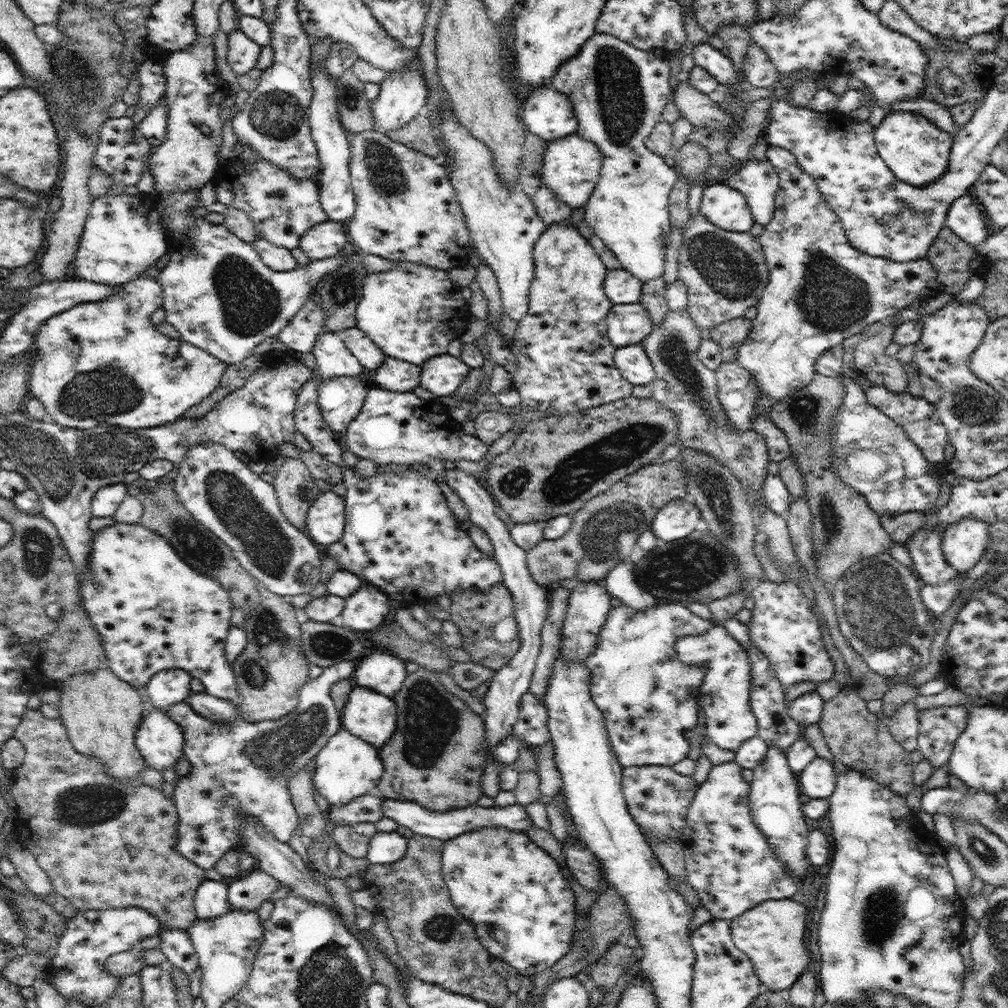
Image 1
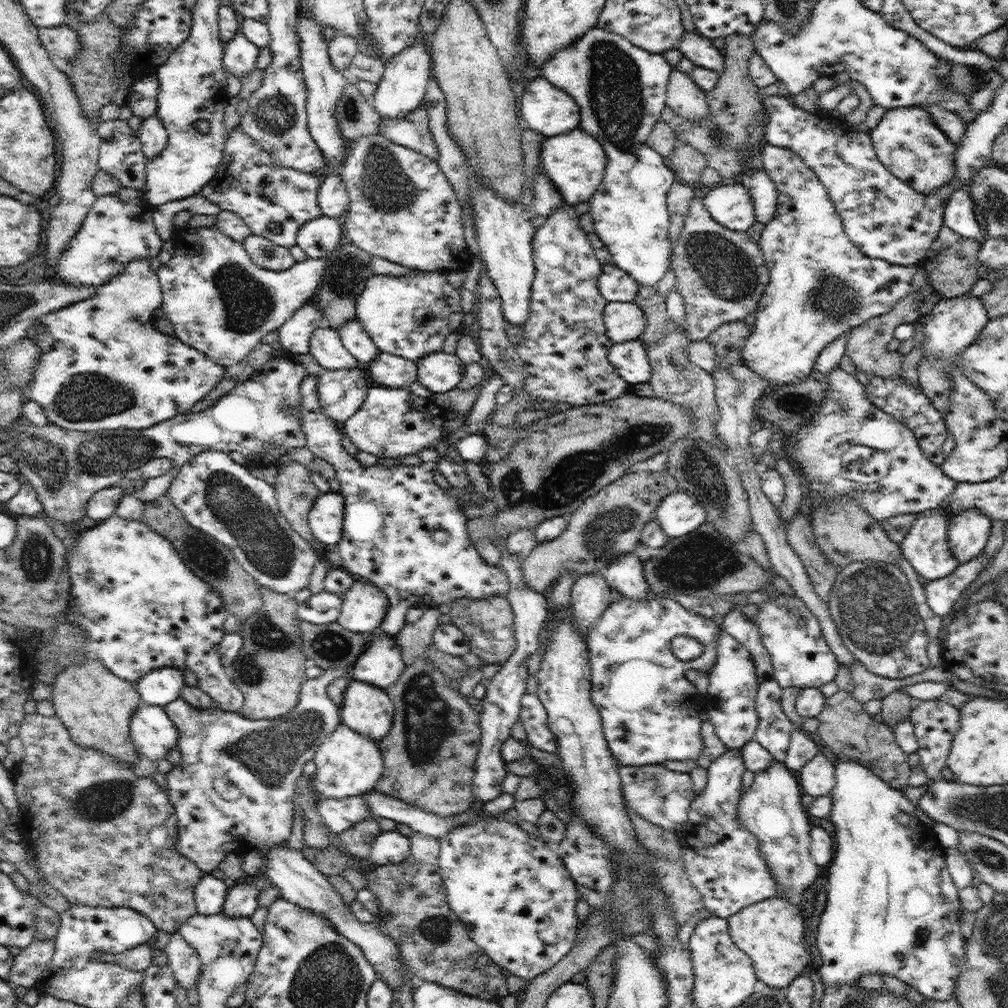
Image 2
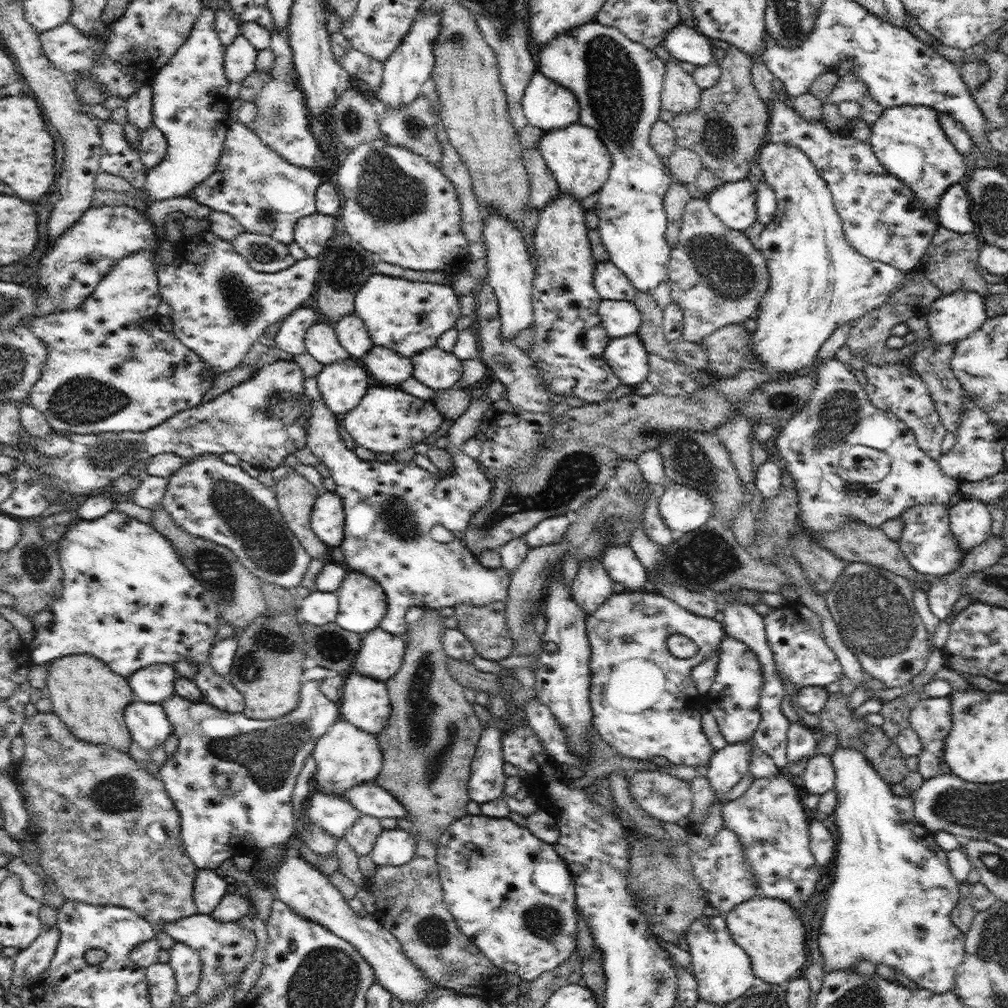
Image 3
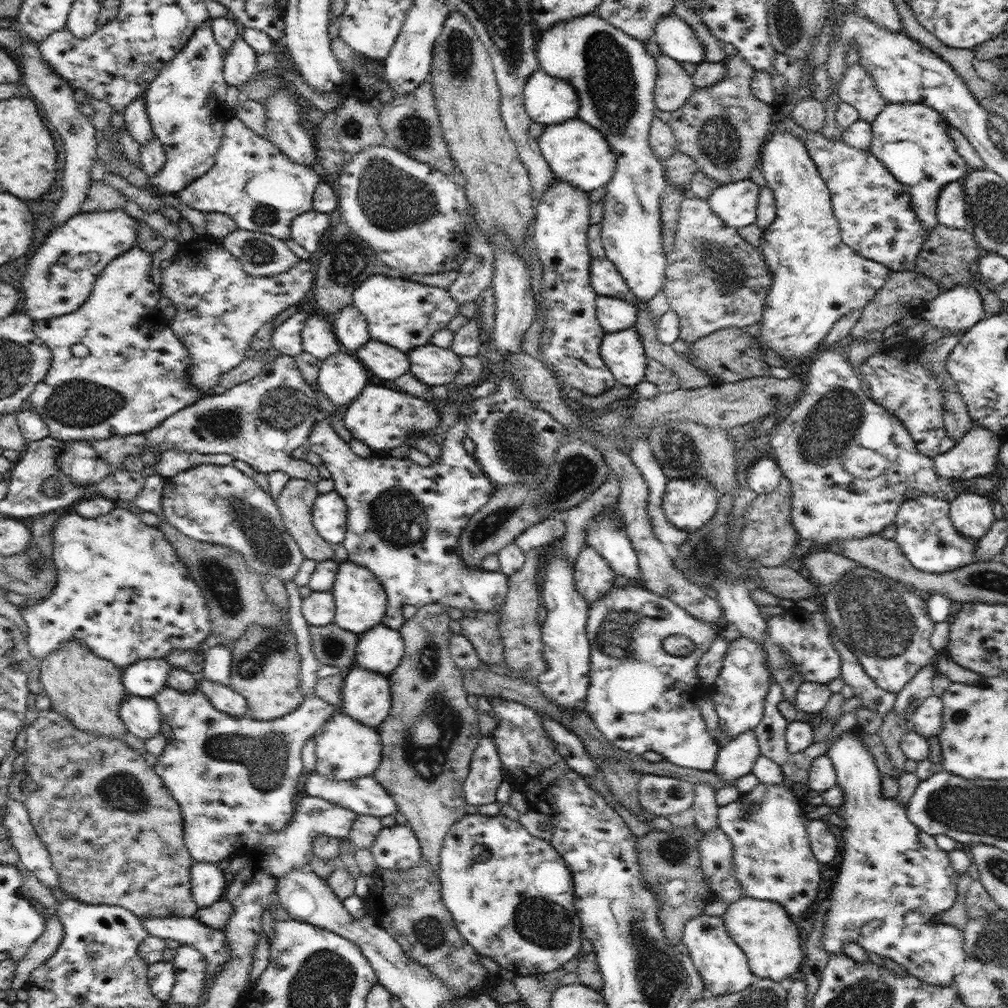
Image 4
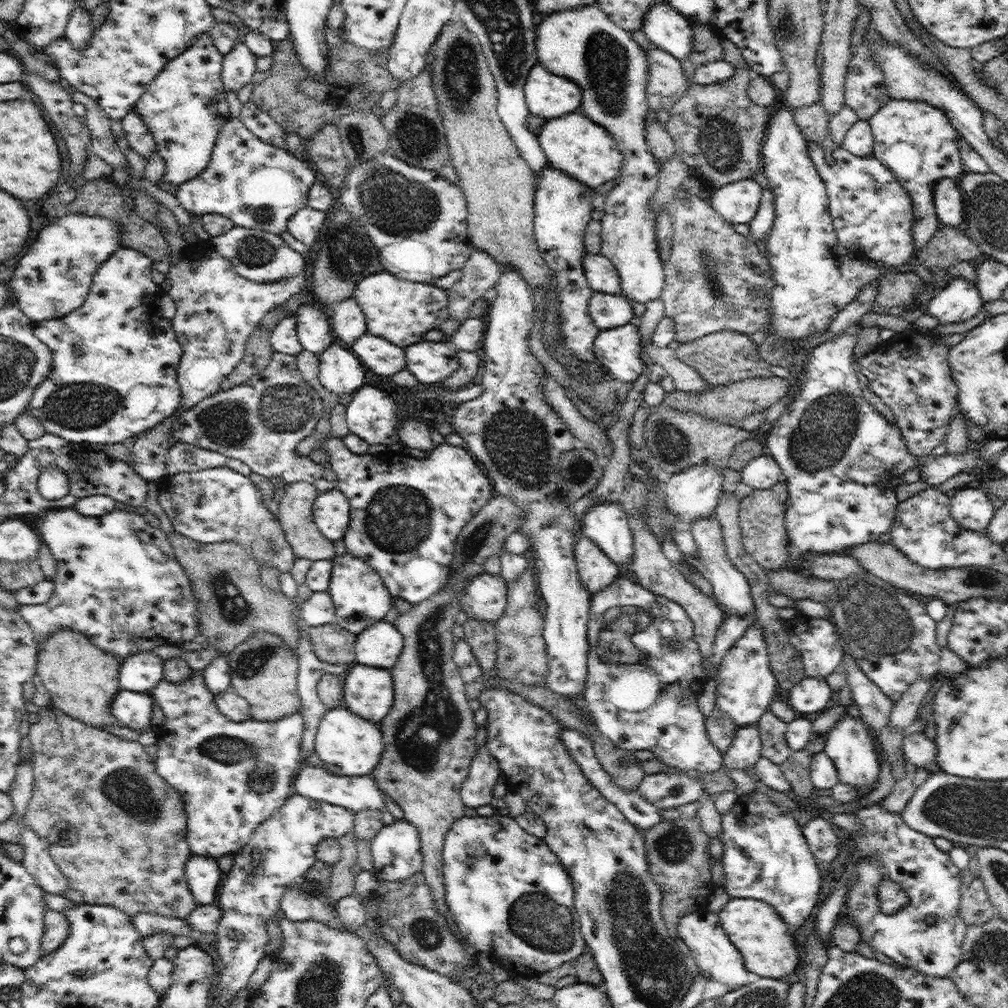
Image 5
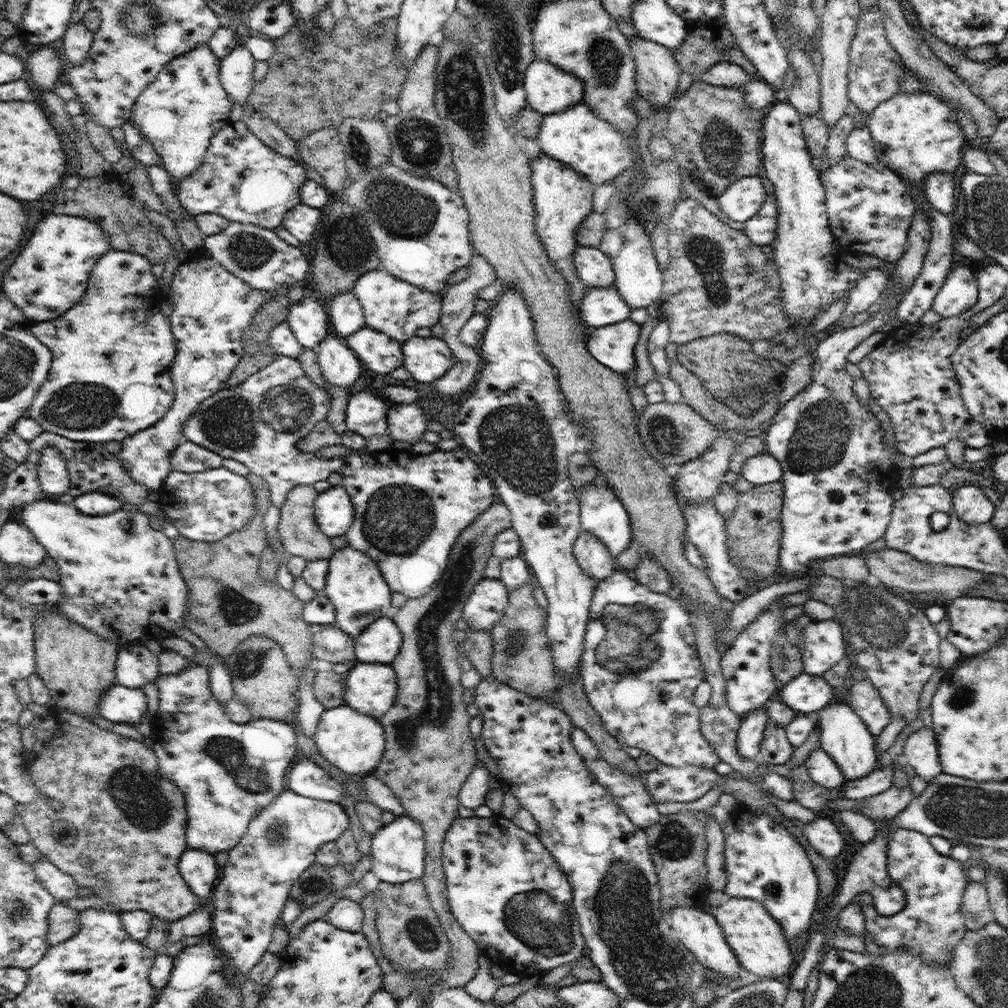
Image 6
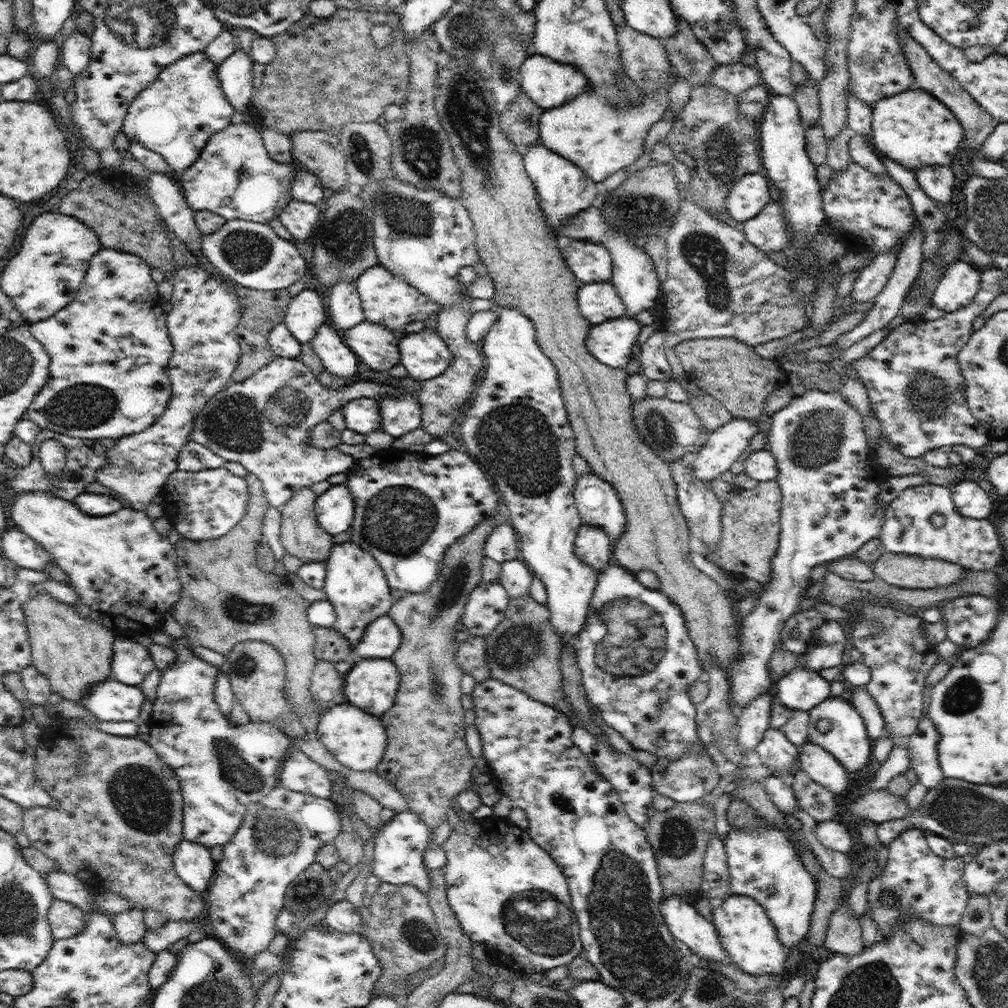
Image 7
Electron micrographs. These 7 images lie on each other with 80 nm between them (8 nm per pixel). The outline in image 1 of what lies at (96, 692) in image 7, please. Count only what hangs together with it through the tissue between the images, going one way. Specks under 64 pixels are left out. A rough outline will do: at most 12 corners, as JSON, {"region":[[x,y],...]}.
{"region":[[162,710],[143,716],[135,743],[164,772],[184,758],[182,728]]}

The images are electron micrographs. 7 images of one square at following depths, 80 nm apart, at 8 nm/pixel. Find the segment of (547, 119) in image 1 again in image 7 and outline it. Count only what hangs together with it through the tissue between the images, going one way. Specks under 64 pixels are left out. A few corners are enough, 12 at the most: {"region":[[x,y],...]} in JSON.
{"region":[[538,53],[521,89],[543,110],[574,100],[584,73]]}

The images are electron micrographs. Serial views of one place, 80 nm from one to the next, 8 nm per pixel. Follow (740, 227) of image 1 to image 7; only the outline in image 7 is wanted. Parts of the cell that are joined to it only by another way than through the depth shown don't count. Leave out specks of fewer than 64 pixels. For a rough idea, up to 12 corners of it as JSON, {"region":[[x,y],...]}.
{"region":[[763,171],[731,188],[726,210],[740,223],[772,199]]}

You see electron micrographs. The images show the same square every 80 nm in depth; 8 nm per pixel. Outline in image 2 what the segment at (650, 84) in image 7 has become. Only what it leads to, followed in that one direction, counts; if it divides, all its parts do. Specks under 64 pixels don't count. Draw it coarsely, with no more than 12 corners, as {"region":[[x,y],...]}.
{"region":[[677,67],[666,104],[676,115],[702,121],[710,115],[706,93]]}

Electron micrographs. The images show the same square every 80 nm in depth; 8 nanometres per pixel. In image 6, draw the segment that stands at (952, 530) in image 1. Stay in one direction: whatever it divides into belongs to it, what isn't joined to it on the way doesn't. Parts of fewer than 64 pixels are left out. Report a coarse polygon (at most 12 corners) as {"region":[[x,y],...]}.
{"region":[[983,488],[952,489],[954,514],[975,524],[991,520],[995,505]]}

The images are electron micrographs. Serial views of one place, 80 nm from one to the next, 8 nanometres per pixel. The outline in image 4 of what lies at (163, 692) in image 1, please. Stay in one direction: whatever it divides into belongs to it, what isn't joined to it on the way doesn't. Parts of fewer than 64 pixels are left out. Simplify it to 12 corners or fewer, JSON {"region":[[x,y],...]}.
{"region":[[166,658],[139,660],[122,671],[126,692],[154,698],[167,685]]}

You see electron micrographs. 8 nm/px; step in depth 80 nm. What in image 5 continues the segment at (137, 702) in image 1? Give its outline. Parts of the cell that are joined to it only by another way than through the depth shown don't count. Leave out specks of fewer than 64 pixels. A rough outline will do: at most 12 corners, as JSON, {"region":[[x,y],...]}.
{"region":[[81,632],[38,644],[52,706],[90,726],[111,713],[120,661]]}

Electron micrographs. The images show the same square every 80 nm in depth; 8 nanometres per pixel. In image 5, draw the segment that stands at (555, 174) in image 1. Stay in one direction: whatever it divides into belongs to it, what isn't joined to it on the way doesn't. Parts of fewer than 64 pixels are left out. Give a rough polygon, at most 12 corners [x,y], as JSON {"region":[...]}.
{"region":[[580,110],[537,134],[554,168],[595,189],[615,180],[615,138]]}

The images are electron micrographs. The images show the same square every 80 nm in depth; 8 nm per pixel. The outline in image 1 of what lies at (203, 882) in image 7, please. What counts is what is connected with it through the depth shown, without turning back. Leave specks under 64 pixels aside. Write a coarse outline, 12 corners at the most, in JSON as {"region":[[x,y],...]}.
{"region":[[214,880],[197,888],[197,918],[218,918],[230,910],[229,886]]}

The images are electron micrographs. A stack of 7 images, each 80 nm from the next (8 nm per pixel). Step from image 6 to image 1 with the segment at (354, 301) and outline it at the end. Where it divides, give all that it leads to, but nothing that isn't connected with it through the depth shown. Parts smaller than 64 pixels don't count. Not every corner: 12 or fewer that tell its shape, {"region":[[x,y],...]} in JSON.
{"region":[[357,327],[336,334],[365,370],[376,371],[384,352]]}

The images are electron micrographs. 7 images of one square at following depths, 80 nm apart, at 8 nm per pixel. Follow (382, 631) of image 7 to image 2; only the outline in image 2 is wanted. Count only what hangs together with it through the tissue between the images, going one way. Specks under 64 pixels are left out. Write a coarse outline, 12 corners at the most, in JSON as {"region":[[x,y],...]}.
{"region":[[377,631],[350,676],[385,691],[405,667],[396,637]]}

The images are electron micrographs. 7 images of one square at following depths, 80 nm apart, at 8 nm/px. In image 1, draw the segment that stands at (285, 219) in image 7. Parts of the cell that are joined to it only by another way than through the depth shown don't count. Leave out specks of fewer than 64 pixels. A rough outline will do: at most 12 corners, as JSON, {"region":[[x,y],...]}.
{"region":[[328,219],[299,247],[312,261],[332,258],[348,242],[344,223]]}

